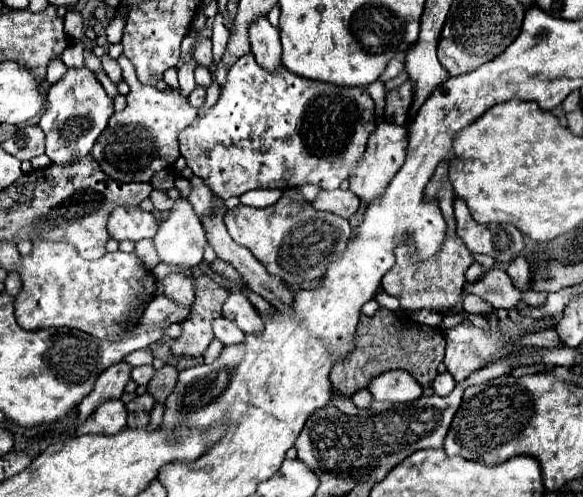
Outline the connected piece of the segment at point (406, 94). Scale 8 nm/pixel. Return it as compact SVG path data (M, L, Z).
M406 81L404 85L400 85L394 91L388 91L384 117L390 123L406 125L408 123L408 111L412 107L412 99L414 99L414 83L412 81Z

